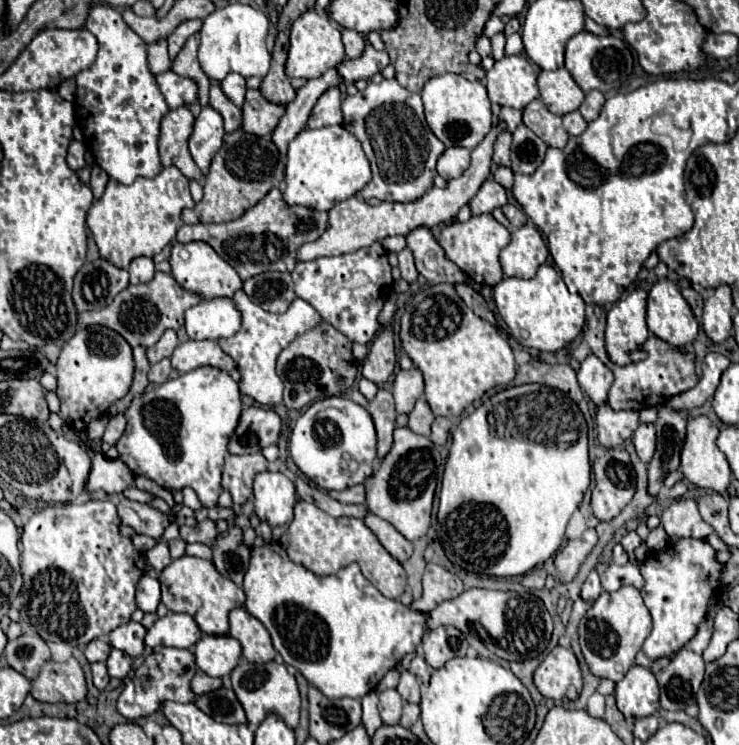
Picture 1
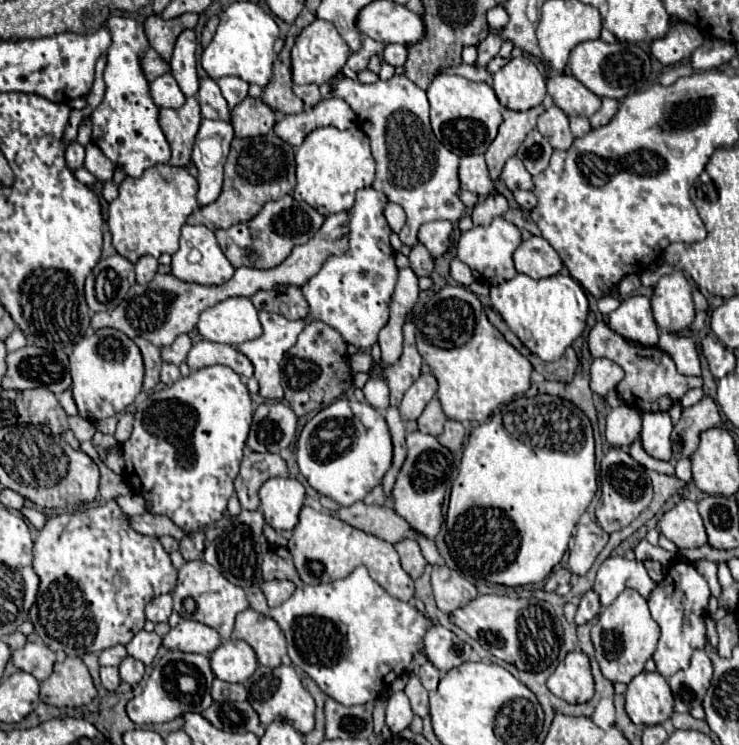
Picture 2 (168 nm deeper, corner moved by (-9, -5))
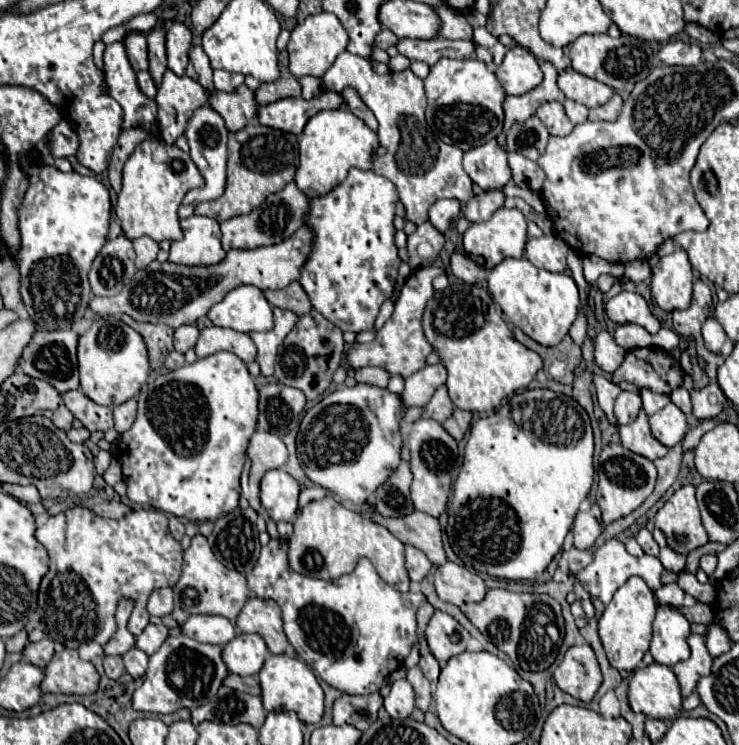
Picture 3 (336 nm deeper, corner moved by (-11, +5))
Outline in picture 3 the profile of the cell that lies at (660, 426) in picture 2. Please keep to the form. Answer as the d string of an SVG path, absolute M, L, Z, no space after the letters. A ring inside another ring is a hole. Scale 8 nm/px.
M668 403L666 407L650 415L650 429L652 435L670 449L686 435L686 415L674 403Z

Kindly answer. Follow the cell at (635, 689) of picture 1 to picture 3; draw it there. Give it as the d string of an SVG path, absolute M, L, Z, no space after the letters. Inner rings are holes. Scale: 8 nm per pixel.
M652 663L646 667L640 667L632 673L630 677L630 689L628 689L628 701L634 713L644 713L646 717L654 719L672 719L678 715L682 707L682 697L680 697L680 685L676 681L676 675L672 673L670 667Z

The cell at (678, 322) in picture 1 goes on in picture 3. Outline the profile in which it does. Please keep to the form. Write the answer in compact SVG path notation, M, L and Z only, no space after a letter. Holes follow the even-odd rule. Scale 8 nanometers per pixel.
M676 247L676 251L672 255L666 255L660 259L660 263L652 269L652 297L658 303L660 309L664 311L680 311L680 309L688 309L690 301L692 301L692 265L688 261L688 255L684 249Z

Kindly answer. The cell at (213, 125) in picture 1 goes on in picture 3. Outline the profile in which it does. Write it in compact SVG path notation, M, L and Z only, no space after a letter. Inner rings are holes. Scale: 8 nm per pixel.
M210 105L198 109L192 115L192 119L188 121L186 137L188 137L188 145L190 145L190 157L198 165L198 169L204 177L204 185L200 189L194 189L194 191L186 193L186 197L182 201L182 207L178 211L180 217L190 217L194 213L194 207L202 201L218 199L224 193L224 187L226 187L226 139L228 139L228 129L226 129L220 113L216 113Z

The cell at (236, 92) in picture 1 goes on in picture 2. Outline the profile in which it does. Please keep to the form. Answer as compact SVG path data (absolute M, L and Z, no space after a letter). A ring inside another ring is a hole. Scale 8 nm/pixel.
M222 77L218 79L218 85L222 89L224 99L228 101L228 107L236 107L242 99L248 97L248 83L238 77Z

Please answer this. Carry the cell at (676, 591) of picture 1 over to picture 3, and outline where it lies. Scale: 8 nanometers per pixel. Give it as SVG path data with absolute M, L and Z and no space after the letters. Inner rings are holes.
M658 605L654 619L654 633L650 653L656 663L676 665L690 657L688 649L690 621L674 605Z

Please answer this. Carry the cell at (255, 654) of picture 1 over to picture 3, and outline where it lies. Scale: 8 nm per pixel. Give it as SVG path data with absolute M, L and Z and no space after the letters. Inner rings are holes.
M248 599L238 615L236 627L242 633L256 633L266 641L270 653L284 653L288 647L286 633L282 629L282 613L272 599Z

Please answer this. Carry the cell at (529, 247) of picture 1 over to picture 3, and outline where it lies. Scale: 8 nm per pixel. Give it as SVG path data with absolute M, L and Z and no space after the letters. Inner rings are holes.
M542 235L538 239L528 239L524 257L538 269L562 273L566 271L566 255L568 243L558 235Z

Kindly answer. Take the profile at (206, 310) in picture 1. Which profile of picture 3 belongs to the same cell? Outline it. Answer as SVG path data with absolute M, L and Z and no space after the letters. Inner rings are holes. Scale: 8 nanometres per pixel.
M254 285L232 289L220 303L208 311L212 325L230 327L240 333L272 329L272 305Z

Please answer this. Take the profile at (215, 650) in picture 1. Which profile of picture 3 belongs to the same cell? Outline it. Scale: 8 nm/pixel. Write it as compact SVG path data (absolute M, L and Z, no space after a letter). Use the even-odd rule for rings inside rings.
M238 633L228 645L222 649L224 663L230 673L236 675L256 675L266 657L266 643L260 635Z

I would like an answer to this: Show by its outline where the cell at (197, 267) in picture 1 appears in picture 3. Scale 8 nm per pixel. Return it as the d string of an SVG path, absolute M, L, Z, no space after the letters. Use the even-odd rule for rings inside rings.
M186 217L180 219L184 233L182 241L174 241L170 247L170 261L178 265L216 265L224 261L220 223L212 217Z

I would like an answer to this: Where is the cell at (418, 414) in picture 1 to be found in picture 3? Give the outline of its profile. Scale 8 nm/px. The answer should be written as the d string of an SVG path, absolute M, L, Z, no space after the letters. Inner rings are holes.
M440 385L440 387L436 389L436 393L432 395L430 403L424 407L422 417L434 419L434 421L438 421L438 423L444 423L444 421L452 415L452 411L454 411L454 403L450 401L446 387Z

